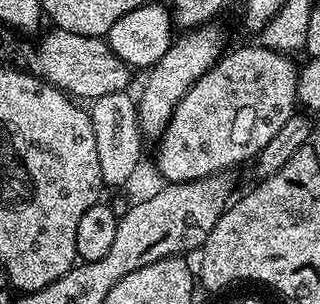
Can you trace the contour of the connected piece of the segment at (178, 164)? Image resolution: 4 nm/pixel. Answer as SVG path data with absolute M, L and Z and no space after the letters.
M259 44L253 46L240 46L237 50L229 49L227 53L221 56L215 64L202 75L202 77L194 83L188 90L186 96L182 98L179 104L174 108L172 118L166 124L166 128L160 133L156 146L156 170L164 177L165 183L170 182L193 182L199 178L208 178L211 174L223 174L231 171L231 166L240 166L243 162L251 163L256 155L262 152L262 148L266 148L266 144L270 144L270 140L274 140L275 134L282 129L282 124L286 124L286 120L290 120L292 114L297 113L298 103L296 101L296 76L298 73L297 63L292 63L293 59L286 54L279 54L277 50L271 50Z

